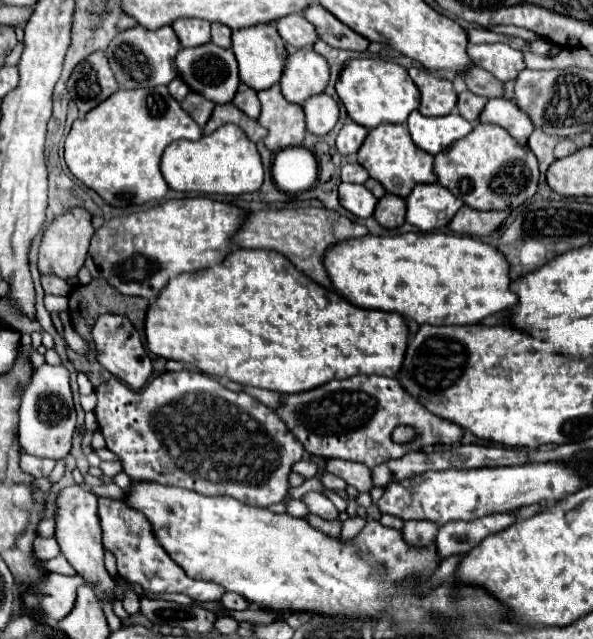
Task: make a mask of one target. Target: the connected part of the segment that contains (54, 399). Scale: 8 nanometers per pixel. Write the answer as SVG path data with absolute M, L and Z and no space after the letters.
M49 364L35 368L31 374L31 382L23 388L19 404L21 448L33 456L59 460L69 454L75 430L77 430L77 416L69 388L69 370L65 366L49 366Z

